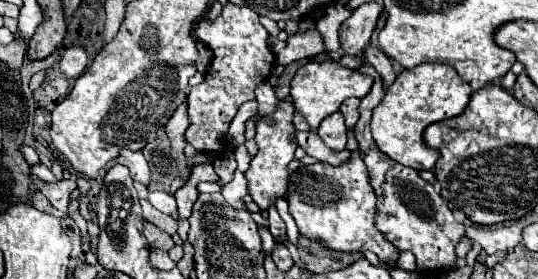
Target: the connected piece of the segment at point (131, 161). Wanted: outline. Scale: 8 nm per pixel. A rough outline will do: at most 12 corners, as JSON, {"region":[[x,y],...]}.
{"region":[[121,151],[115,163],[129,167],[133,181],[151,185],[151,169],[143,153]]}

